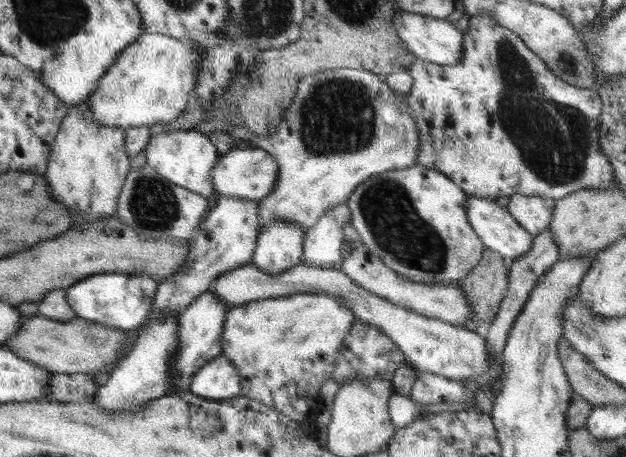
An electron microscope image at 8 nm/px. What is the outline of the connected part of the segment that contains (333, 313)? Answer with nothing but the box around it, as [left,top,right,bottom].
[221,293,355,422]

